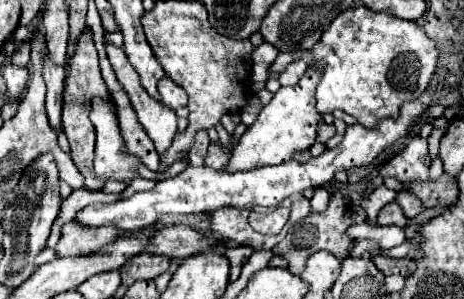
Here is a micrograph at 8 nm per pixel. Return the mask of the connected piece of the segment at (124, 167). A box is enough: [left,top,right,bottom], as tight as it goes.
[91,97,143,183]

